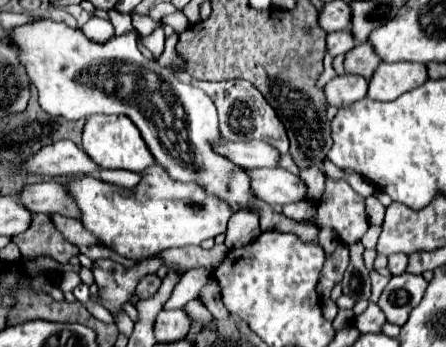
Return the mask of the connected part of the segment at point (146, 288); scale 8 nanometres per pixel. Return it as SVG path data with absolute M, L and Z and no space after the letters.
M150 273L150 275L146 275L146 277L138 283L136 295L138 295L140 299L148 299L150 295L154 295L154 293L158 291L158 287L160 287L160 277L158 277L156 273Z

